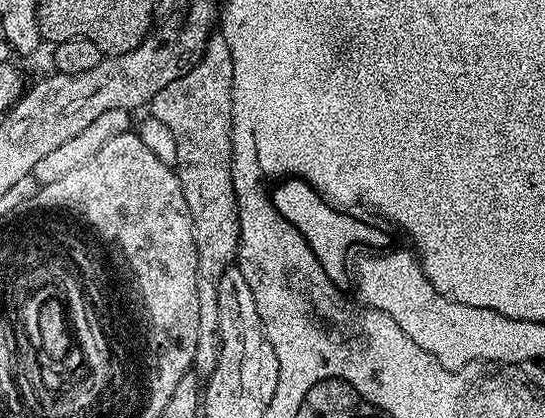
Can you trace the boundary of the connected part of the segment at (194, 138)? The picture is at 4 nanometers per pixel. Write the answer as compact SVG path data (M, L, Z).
M221 34L211 35L202 51L202 57L176 82L168 82L160 94L150 101L149 111L168 130L172 130L172 139L176 141L176 171L178 181L184 190L184 198L188 202L188 210L192 218L192 234L196 238L196 298L200 298L200 330L196 330L196 354L193 371L199 377L208 378L216 370L216 362L220 358L220 318L218 317L218 287L220 278L226 268L235 263L238 255L238 207L232 182L232 162L234 160L234 143L232 142L232 59L228 42Z

